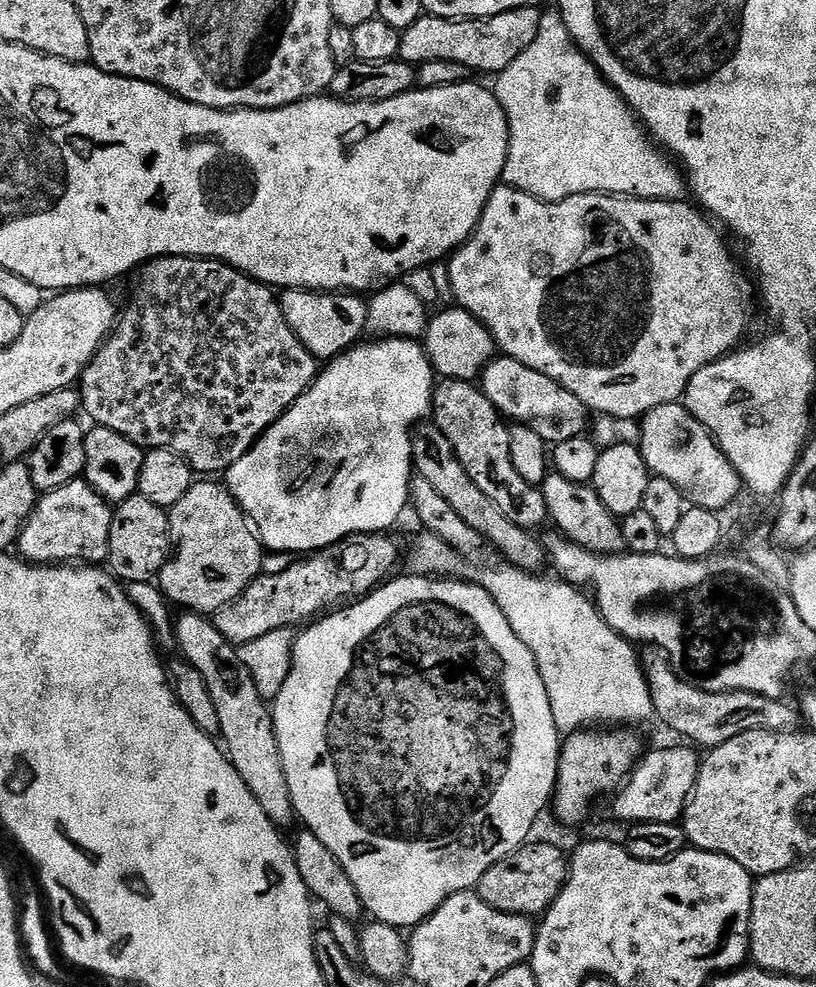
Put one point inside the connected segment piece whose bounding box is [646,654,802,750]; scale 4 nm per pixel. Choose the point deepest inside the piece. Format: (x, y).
(708, 718)

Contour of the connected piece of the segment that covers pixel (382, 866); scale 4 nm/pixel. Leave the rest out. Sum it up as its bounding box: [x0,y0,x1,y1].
[271,574,562,930]

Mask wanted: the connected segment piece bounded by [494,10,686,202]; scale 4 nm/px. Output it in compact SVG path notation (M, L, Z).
M545 11L540 18L538 34L506 70L502 70L495 77L494 91L502 110L508 119L508 133L510 134L510 146L508 147L508 161L504 167L503 183L509 188L517 188L526 194L530 194L539 200L565 200L571 196L581 196L587 192L597 194L611 194L613 196L627 196L638 200L679 200L686 192L686 176L683 171L674 163L673 157L665 149L661 148L651 136L648 135L643 124L640 123L640 117L633 112L630 105L620 97L619 92L604 79L604 75L592 65L592 60L585 52L576 47L571 33L568 32L568 26L559 11Z

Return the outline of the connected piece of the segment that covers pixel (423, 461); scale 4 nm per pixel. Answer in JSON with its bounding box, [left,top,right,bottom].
[412,422,546,574]

